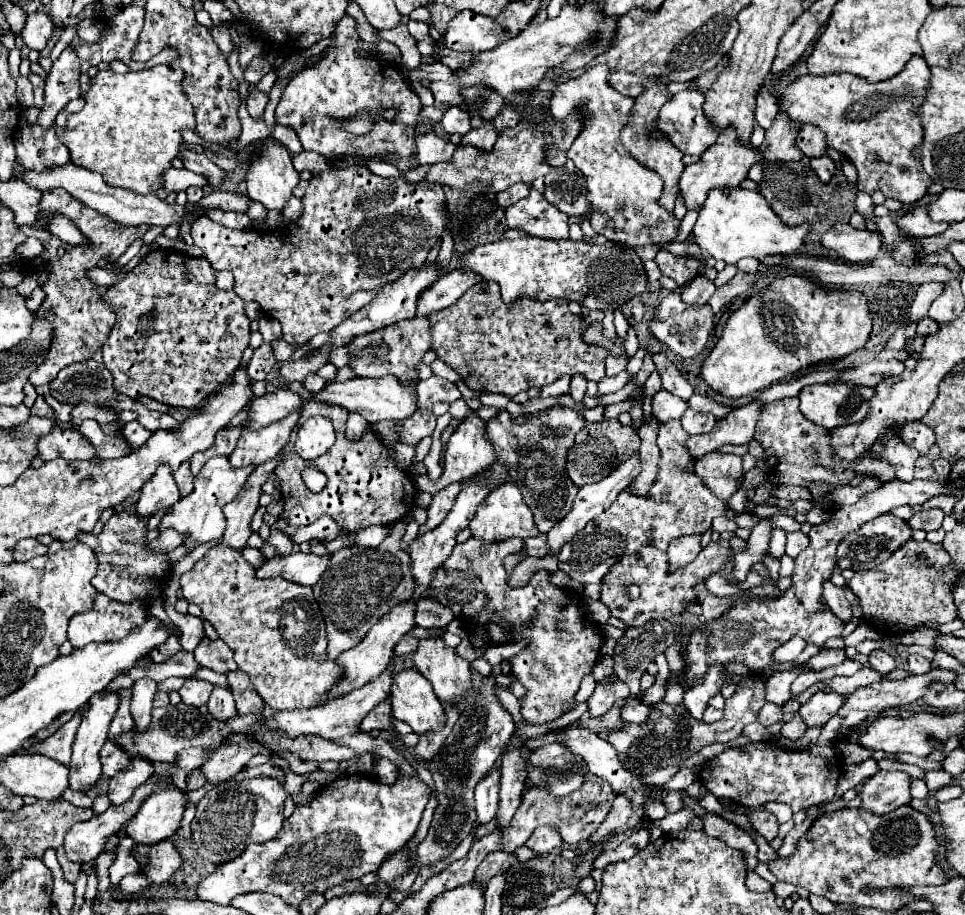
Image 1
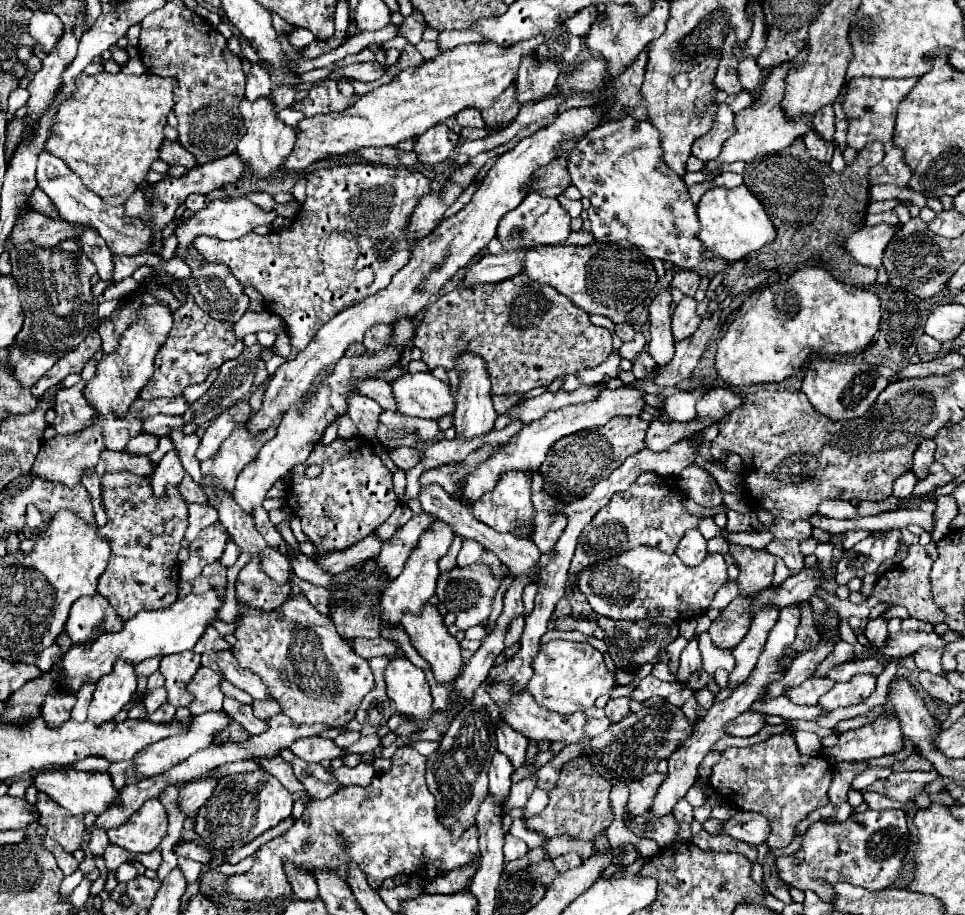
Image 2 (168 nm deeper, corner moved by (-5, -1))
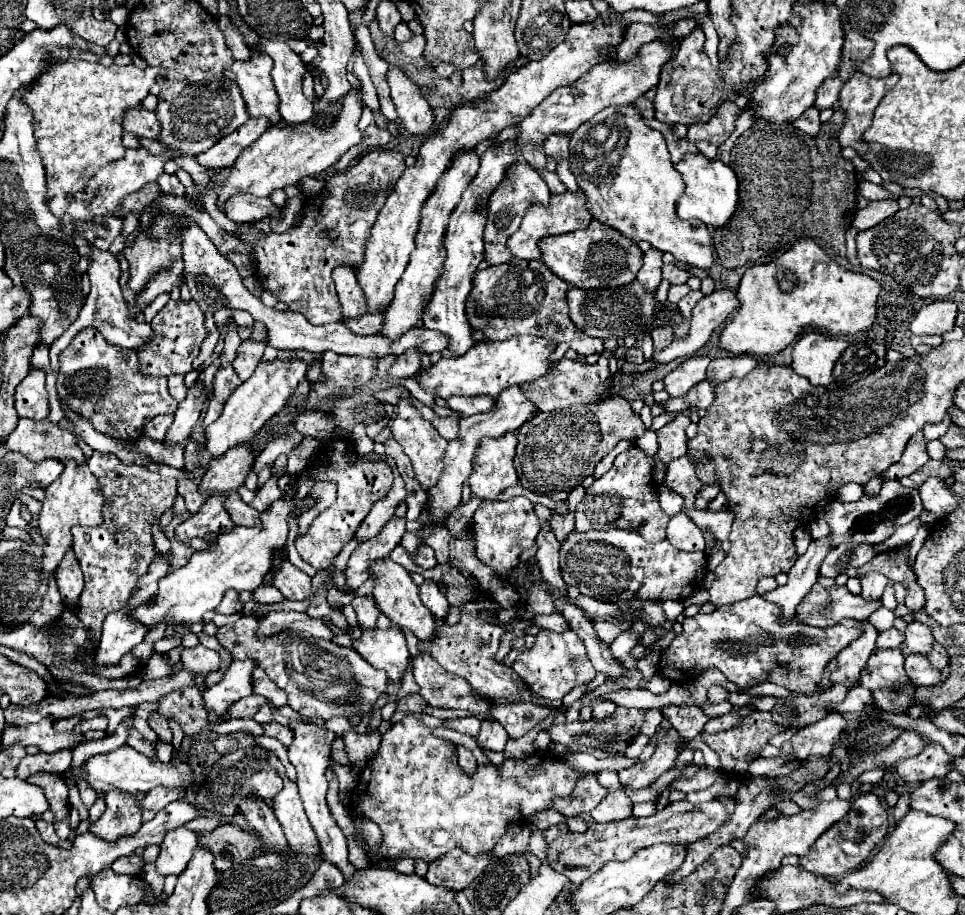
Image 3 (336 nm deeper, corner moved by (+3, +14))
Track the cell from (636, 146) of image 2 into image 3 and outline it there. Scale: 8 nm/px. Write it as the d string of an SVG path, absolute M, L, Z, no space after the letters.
M606 108L578 128L570 136L570 172L576 176L594 220L620 230L634 242L646 240L690 266L702 270L712 266L710 232L700 220L678 220L676 202L684 194L684 180L670 160L664 136L646 126L638 108Z

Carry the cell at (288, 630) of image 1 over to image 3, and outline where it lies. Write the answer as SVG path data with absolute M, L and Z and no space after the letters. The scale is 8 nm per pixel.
M241 616L236 622L220 628L216 638L232 654L234 660L256 660L256 664L270 676L270 680L288 694L288 706L296 710L300 716L306 718L316 716L324 720L332 716L346 716L346 718L352 714L364 716L366 712L372 710L376 698L388 690L388 676L384 676L384 670L372 668L354 648L344 648L328 640L318 640L302 630L292 630L292 632L284 630L268 638L262 638L258 636L258 621L259 618L254 616Z

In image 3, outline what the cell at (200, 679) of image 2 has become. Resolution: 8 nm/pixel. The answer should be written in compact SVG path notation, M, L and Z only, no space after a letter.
M198 644L196 648L182 650L182 666L190 674L194 674L194 682L200 690L206 688L206 676L210 672L216 672L220 664L222 664L222 658L218 656L218 652L208 650L202 644Z

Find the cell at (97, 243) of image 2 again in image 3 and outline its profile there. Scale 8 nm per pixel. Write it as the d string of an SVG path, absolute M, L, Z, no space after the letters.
M90 246L90 264L88 264L88 278L92 282L92 290L90 294L86 296L86 304L84 308L80 310L78 318L72 322L72 326L50 346L50 362L52 362L52 370L58 374L60 370L60 352L72 342L72 338L86 326L92 326L96 330L100 330L104 334L104 338L116 346L122 346L122 348L132 348L136 350L138 346L142 346L150 336L152 336L152 328L150 324L138 324L130 312L128 312L128 304L122 296L122 288L118 284L118 278L120 278L120 266L114 258L112 252L108 250L100 250L96 246Z

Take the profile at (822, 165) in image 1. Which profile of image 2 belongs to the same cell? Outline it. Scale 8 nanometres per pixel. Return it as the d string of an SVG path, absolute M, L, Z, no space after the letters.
M808 131L808 135L804 135L804 143L806 143L808 153L814 159L820 159L820 161L826 161L826 163L832 159L832 151L834 151L832 143L822 139L816 131Z

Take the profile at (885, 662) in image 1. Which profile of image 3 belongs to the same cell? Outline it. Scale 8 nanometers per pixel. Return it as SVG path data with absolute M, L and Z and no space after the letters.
M868 572L864 578L860 578L860 584L862 584L864 600L880 600L888 580L878 572Z

